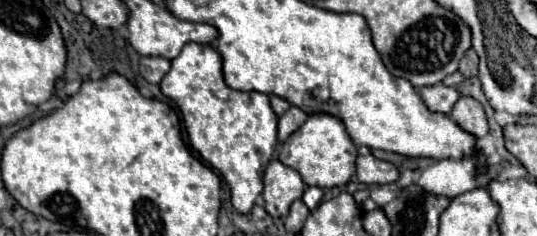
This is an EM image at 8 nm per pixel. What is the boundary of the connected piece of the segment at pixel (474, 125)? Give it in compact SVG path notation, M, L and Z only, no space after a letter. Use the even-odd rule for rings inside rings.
M461 97L453 111L451 111L451 119L461 127L465 129L467 133L471 133L473 137L481 139L489 133L489 125L487 125L487 119L485 119L485 111L481 107L479 101L475 101L473 97Z

